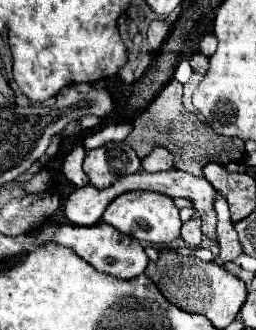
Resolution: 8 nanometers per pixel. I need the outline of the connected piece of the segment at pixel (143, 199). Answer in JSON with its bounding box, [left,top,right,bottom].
[103,193,181,245]

